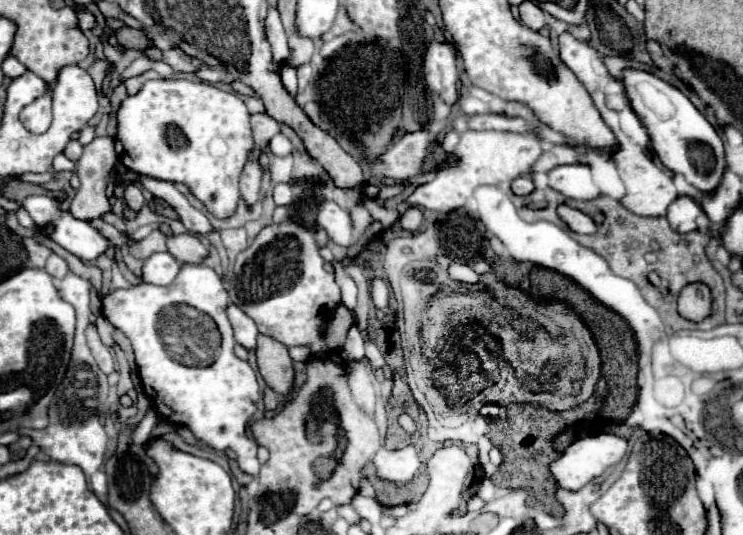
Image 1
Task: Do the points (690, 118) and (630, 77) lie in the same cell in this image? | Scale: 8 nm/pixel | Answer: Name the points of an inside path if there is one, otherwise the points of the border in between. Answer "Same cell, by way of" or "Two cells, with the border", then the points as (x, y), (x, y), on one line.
Same cell, by way of (682, 109), (662, 87)

